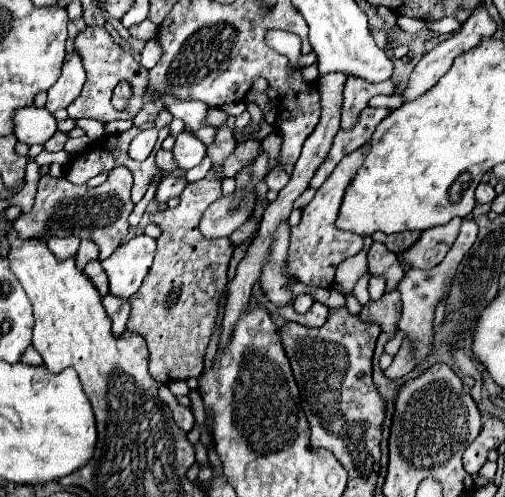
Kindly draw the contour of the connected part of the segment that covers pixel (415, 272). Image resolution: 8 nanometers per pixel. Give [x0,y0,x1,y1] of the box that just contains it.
[399,219,477,363]

